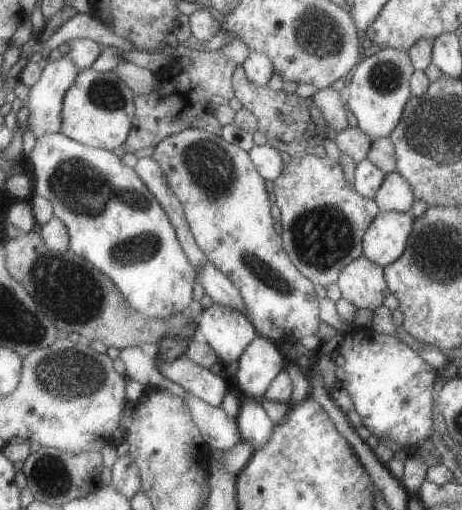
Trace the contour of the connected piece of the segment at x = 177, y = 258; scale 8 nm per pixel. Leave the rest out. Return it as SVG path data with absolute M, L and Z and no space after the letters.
M60 132L42 135L42 137L35 139L34 146L30 153L28 153L26 160L30 161L34 172L32 196L40 195L40 197L50 202L53 216L62 221L62 225L67 229L69 249L72 250L74 254L88 260L96 269L99 269L100 272L104 273L104 275L112 281L116 289L122 293L124 301L126 301L132 309L144 313L146 317L157 319L174 315L174 313L182 313L186 307L189 307L192 301L192 285L194 285L195 282L195 270L192 265L190 265L190 261L186 259L186 255L184 255L184 252L178 243L174 228L172 227L168 216L164 213L164 210L160 207L156 198L148 191L146 185L144 185L138 175L134 173L133 168L129 168L122 163L120 158L114 155L110 150L84 145L62 135Z

